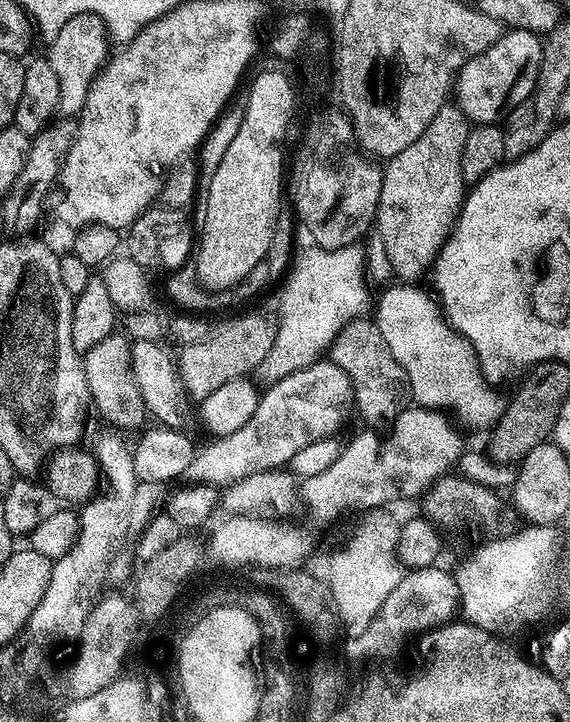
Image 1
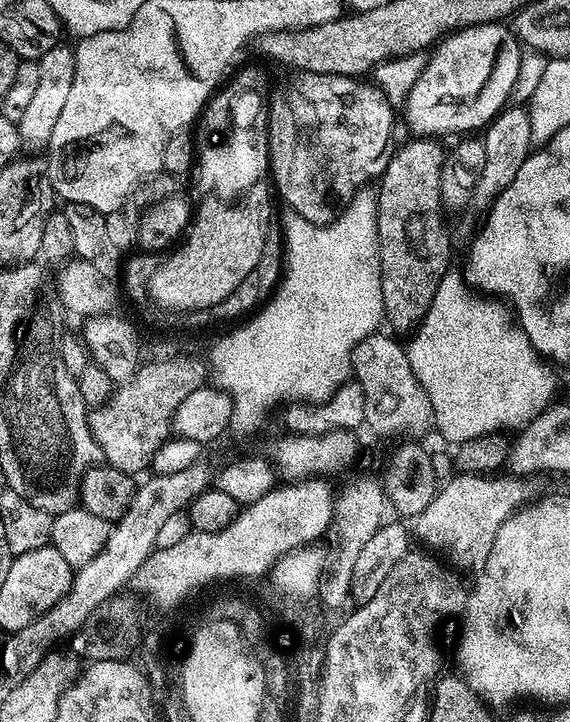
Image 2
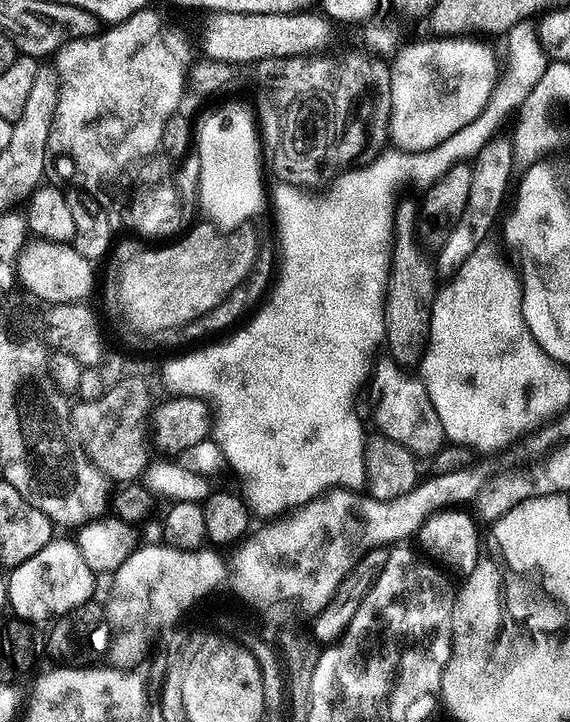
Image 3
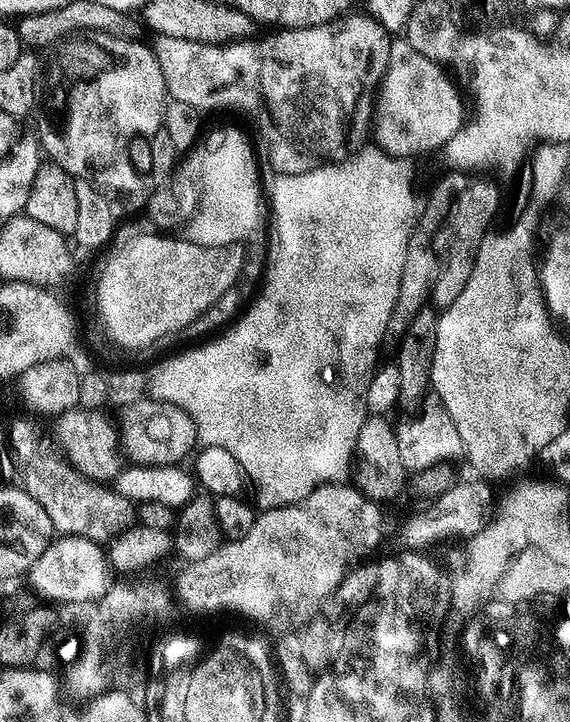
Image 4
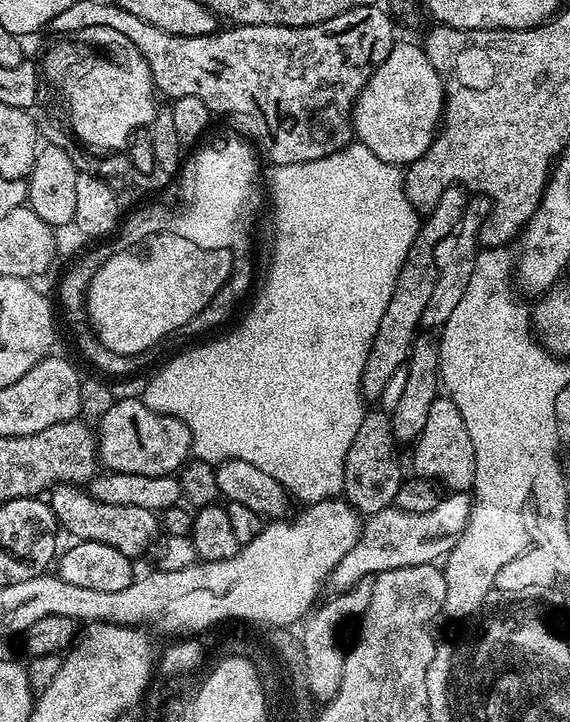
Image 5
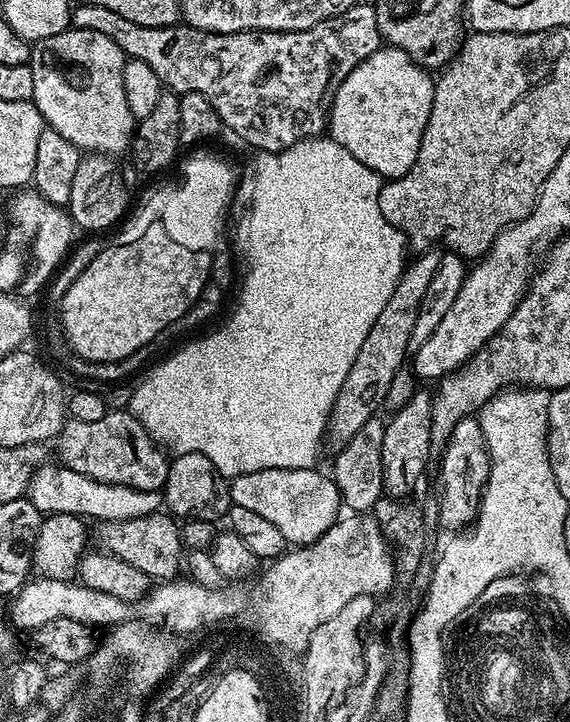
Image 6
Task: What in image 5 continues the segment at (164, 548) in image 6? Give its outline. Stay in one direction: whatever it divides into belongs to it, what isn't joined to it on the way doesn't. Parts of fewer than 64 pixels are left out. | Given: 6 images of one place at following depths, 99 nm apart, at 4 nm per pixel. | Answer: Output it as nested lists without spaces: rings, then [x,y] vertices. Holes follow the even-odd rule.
[[[56,484],[50,492],[50,503],[57,525],[63,531],[65,528],[70,535],[76,536],[72,538],[114,546],[114,550],[130,558],[142,555],[151,546],[156,531],[159,533],[162,528],[157,513],[142,506],[110,506],[110,502],[98,502],[98,498],[74,484]]]

